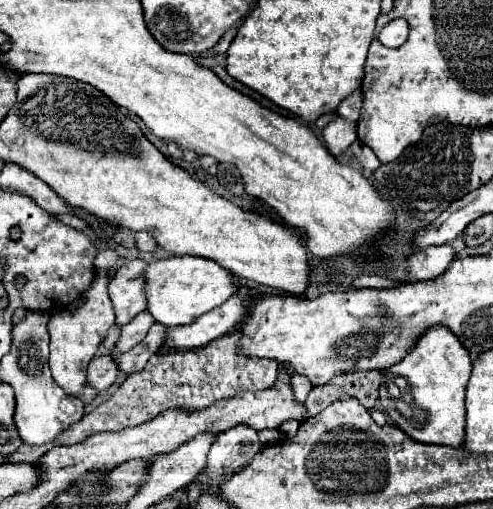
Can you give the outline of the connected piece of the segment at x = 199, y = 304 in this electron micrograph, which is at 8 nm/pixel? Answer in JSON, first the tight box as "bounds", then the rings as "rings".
{"bounds":[143,255,237,327],"rings":[[[193,255],[169,257],[163,261],[149,263],[147,269],[143,271],[143,281],[145,281],[147,311],[157,323],[167,327],[195,321],[199,315],[219,307],[225,299],[229,299],[237,291],[237,287],[231,281],[231,273],[227,269],[221,269],[215,261]]]}

